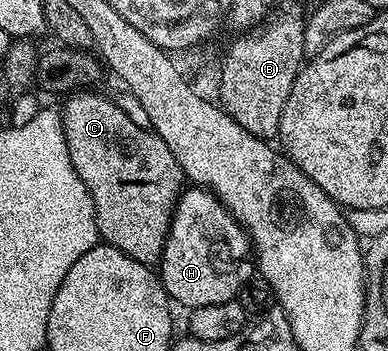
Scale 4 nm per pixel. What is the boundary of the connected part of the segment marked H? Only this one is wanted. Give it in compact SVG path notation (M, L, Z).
M184 188L175 204L171 226L167 232L167 242L157 266L159 280L162 281L168 298L176 306L187 305L188 310L209 307L217 303L234 301L243 290L243 285L253 276L253 246L246 229L239 224L223 204L208 189Z

